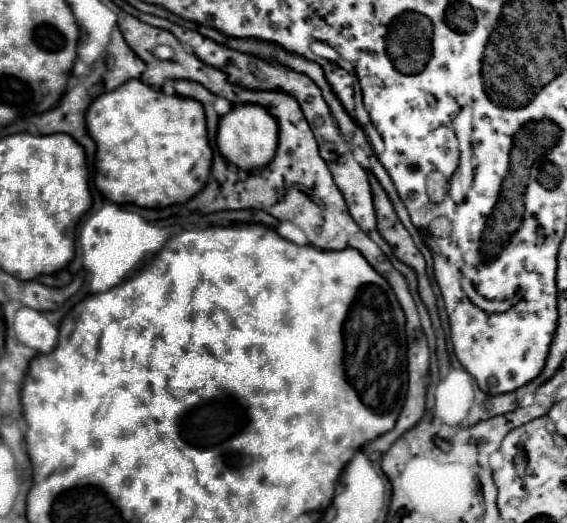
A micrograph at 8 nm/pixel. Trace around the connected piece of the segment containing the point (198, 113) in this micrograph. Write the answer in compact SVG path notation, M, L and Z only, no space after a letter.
M138 80L98 96L86 112L86 128L96 142L94 186L114 204L166 208L188 202L208 182L212 148L206 136L202 104L166 96Z

